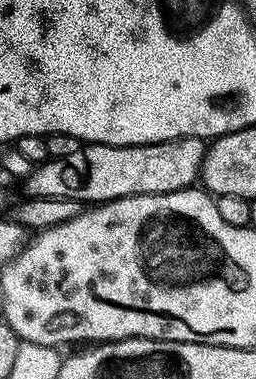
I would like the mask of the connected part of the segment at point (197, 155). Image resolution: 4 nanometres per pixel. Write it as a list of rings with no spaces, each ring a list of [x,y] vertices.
[[[196,136],[139,146],[87,142],[79,145],[72,156],[50,158],[35,165],[31,174],[24,179],[25,193],[32,198],[59,198],[97,204],[137,194],[189,190],[199,181],[207,145],[207,139]]]

